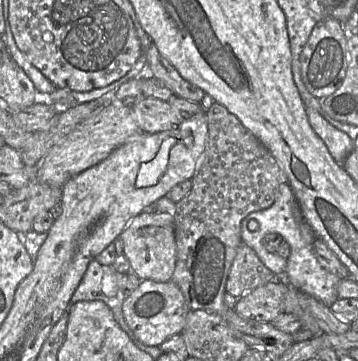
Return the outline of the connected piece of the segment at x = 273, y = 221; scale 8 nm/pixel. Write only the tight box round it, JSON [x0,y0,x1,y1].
[242,183,341,307]

